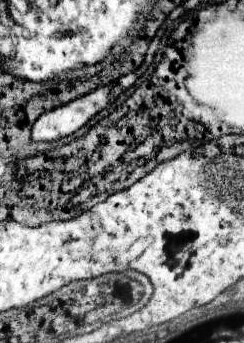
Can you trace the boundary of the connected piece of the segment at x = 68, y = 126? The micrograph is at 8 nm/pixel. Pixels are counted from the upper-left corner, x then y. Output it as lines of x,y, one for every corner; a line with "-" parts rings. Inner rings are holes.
141,66
139,70
135,70
135,72
129,72
129,74
121,76
115,84
101,86
101,88
89,92
87,96
81,96
81,98
77,98
77,100
73,100
73,102
69,102
69,104
63,104
63,106
59,106
59,108
55,108
55,110
39,116
39,120
33,124
33,130
31,130
31,142
57,142
57,140
61,140
61,138
65,138
65,136
75,134
75,132
81,130
97,112
101,112
109,102
113,102
121,92
125,92
127,88
131,88
141,74
143,74
143,66

